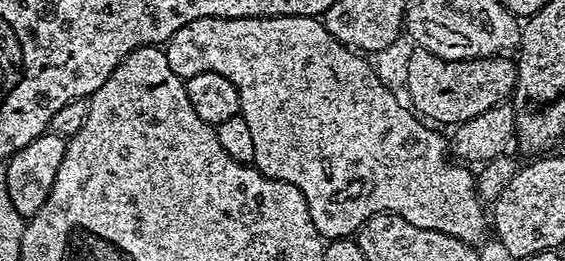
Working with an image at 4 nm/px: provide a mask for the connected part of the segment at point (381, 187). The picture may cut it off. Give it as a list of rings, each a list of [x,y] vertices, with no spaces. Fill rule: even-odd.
[[[275,16],[274,18],[204,18],[189,22],[179,28],[163,46],[167,56],[167,64],[171,72],[180,78],[199,76],[197,70],[203,72],[219,72],[219,76],[227,76],[231,84],[239,92],[241,101],[240,116],[247,120],[247,128],[251,128],[251,137],[255,144],[255,156],[252,165],[268,178],[274,178],[287,184],[295,184],[299,192],[303,192],[303,200],[307,200],[307,208],[311,212],[311,220],[322,238],[332,240],[356,235],[362,224],[376,214],[398,214],[403,220],[415,224],[415,228],[427,228],[431,232],[443,232],[447,236],[455,236],[461,242],[477,244],[477,241],[487,234],[487,210],[477,197],[475,174],[468,165],[454,164],[451,161],[451,150],[445,142],[430,128],[404,101],[400,102],[383,83],[377,79],[377,74],[364,62],[356,50],[339,44],[327,32],[324,21],[320,17],[307,16]]]

